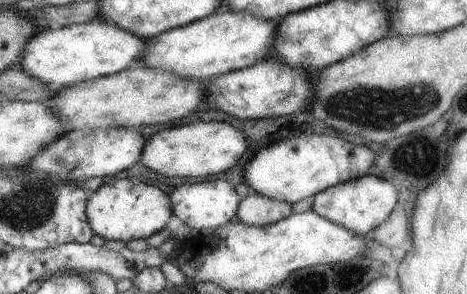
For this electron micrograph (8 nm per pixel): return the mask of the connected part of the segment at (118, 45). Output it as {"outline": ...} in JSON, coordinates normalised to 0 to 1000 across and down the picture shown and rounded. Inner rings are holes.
{"outline":[[[201,68],[124,99],[99,95],[81,109],[51,156],[43,221],[64,262],[131,303],[158,279],[240,255],[298,214],[308,163],[310,136],[298,122],[244,82]]]}

